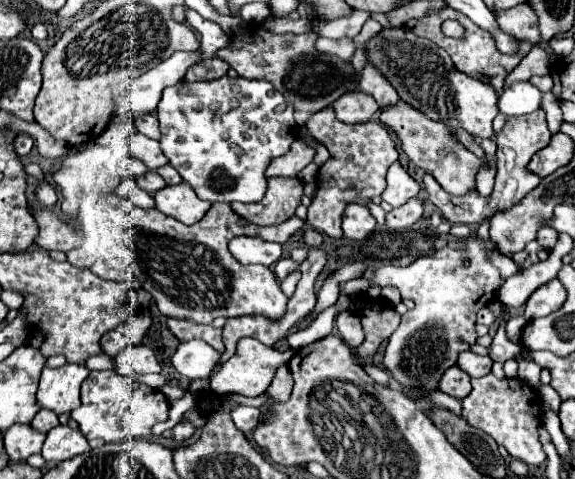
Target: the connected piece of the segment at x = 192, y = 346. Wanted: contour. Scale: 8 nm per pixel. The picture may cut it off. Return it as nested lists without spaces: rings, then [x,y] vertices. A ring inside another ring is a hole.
[[[187,341],[177,347],[175,355],[171,357],[171,363],[183,377],[193,381],[210,377],[219,359],[221,353],[205,341]]]

